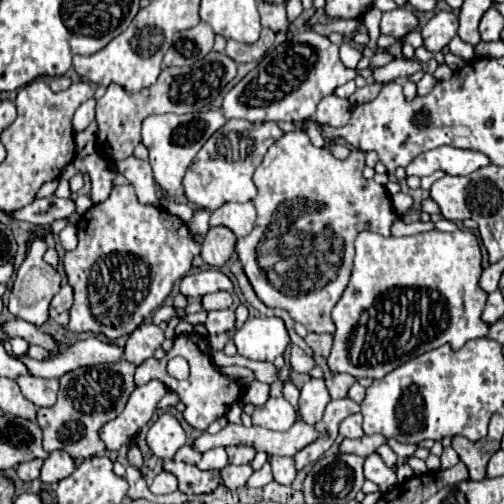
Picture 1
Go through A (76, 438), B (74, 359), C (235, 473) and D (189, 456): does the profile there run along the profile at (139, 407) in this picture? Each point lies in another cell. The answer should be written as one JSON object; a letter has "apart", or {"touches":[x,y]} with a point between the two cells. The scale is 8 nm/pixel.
{"A":{"touches":[112,419]},"B":"apart","C":"apart","D":"apart"}

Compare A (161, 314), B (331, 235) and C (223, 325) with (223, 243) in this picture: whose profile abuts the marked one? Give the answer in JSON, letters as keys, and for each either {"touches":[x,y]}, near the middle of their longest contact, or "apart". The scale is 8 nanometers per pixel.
{"A":"apart","B":{"touches":[234,247]},"C":"apart"}

